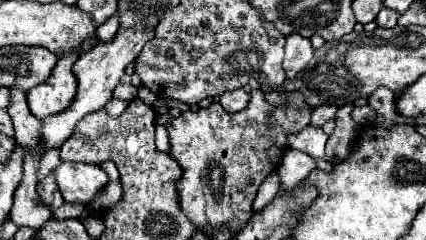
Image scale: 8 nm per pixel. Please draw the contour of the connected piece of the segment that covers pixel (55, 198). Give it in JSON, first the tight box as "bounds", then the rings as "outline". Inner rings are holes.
{"bounds":[37,175,65,211],"outline":[[[53,175],[45,177],[45,179],[43,179],[43,183],[39,183],[39,185],[37,185],[37,193],[39,193],[41,203],[43,203],[45,207],[49,207],[51,211],[59,209],[59,207],[65,203],[63,195],[57,191],[57,185],[53,183]]]}

